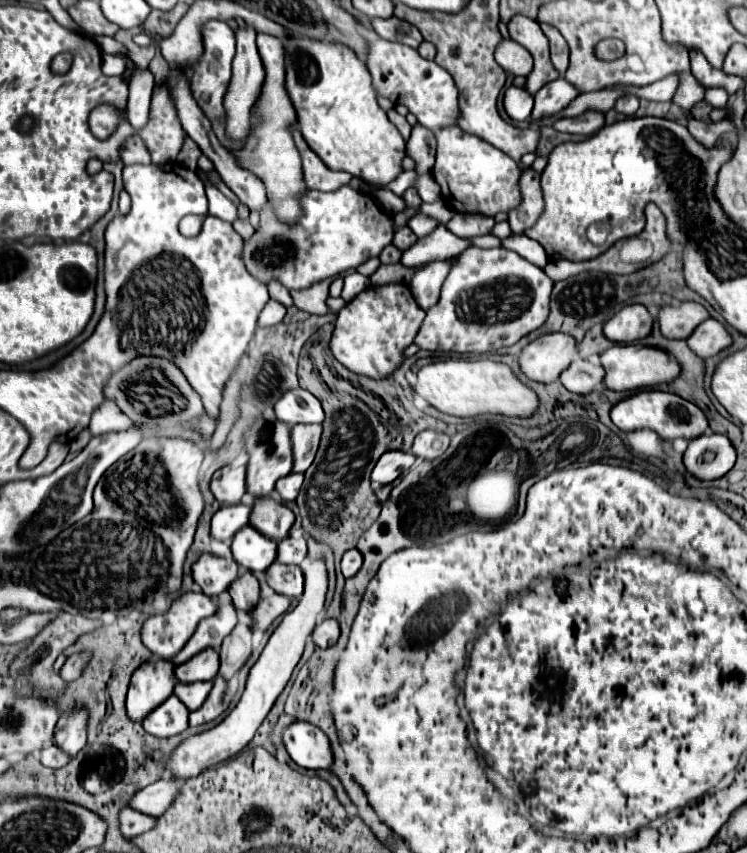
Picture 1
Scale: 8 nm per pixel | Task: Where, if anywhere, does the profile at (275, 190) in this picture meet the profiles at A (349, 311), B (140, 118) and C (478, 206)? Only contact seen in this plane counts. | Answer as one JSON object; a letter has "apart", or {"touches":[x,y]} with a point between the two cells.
{"A":"apart","B":"apart","C":"apart"}

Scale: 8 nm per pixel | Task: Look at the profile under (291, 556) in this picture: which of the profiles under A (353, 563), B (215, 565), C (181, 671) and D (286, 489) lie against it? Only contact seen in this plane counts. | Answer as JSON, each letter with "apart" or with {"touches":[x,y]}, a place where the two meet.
{"A":"apart","B":"apart","C":"apart","D":"apart"}

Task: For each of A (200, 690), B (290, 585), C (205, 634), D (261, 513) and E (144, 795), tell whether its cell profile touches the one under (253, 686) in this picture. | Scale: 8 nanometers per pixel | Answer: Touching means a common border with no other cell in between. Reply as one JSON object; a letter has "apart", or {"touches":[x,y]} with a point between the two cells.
{"A":"apart","B":{"touches":[303,582]},"C":"apart","D":"apart","E":{"touches":[174,778]}}

